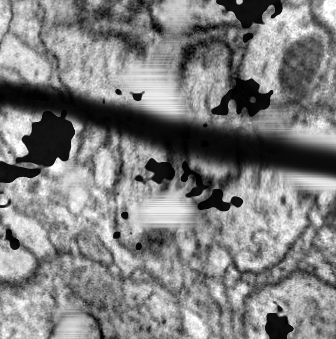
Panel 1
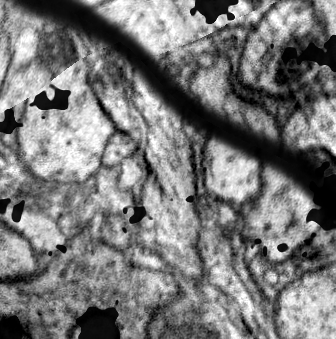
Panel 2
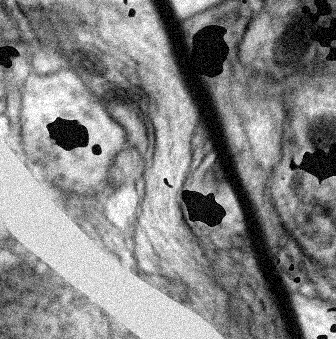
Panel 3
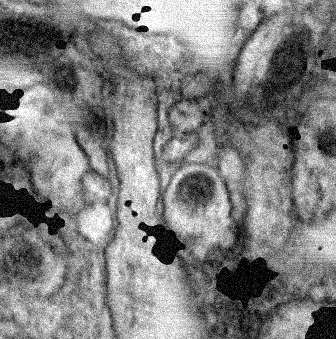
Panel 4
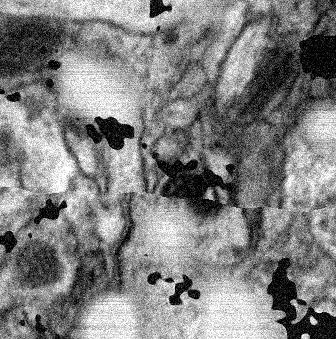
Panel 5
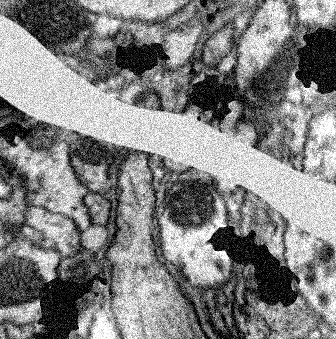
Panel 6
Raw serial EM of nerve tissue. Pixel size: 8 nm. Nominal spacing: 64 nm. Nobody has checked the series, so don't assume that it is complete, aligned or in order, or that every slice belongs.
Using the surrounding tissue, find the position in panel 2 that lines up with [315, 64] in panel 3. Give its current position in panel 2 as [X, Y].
[307, 96]

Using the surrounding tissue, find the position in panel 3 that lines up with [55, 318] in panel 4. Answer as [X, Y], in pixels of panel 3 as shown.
[52, 328]

